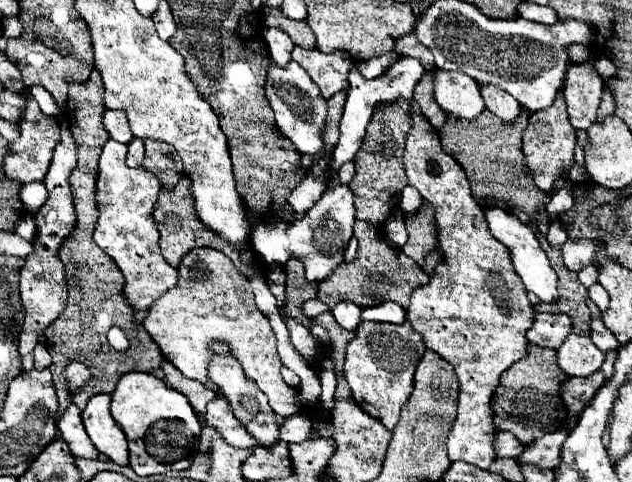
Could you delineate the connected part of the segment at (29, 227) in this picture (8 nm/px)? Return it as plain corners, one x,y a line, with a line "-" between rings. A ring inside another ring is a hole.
32,216
22,218
22,220
16,224
16,234
22,236
24,240
28,240
28,242
34,242
36,236
38,236
38,228
36,228
34,218
32,218

